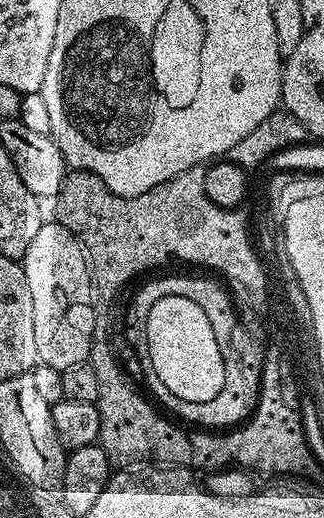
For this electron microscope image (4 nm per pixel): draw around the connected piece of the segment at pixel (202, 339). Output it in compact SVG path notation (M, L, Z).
M166 297L166 301L154 305L154 313L150 313L150 357L154 357L154 362L148 369L158 369L156 380L177 398L188 403L204 403L219 392L222 361L218 361L218 345L214 345L214 333L210 333L202 309L190 305L189 300Z

